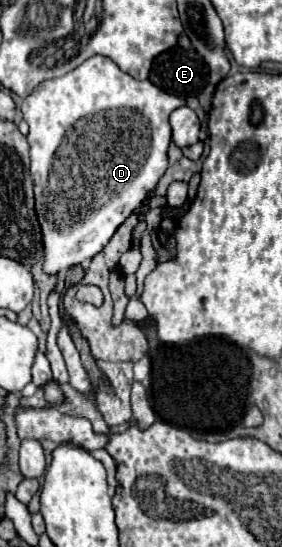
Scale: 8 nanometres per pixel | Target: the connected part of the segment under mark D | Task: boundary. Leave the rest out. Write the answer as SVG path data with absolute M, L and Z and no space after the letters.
M93 56L61 78L43 80L27 98L23 98L21 112L23 112L25 122L29 124L27 142L31 146L31 176L33 176L33 182L35 182L35 212L37 212L37 220L39 220L41 236L43 236L43 254L45 254L43 256L43 272L45 274L59 274L59 272L63 272L71 266L85 264L85 262L93 260L107 246L107 242L111 240L115 230L143 204L147 194L157 188L161 176L165 174L165 170L169 166L167 164L167 150L169 150L169 144L171 144L169 114L175 108L179 108L181 104L185 104L181 98L177 98L173 94L165 94L163 90L153 86L149 80L135 80L133 76L125 74L107 56Z

